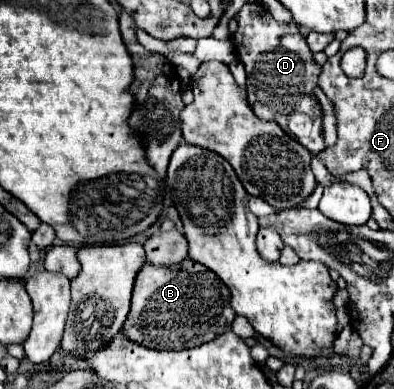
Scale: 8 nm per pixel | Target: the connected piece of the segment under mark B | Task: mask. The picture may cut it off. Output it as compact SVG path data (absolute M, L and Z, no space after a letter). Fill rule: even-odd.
M186 258L180 264L174 266L152 266L152 264L144 264L142 270L136 276L136 284L134 284L134 292L132 292L132 308L130 314L124 322L124 334L146 346L146 348L158 348L158 350L184 350L184 348L194 348L200 344L206 344L210 340L214 340L216 336L220 336L222 332L226 332L232 324L232 320L236 318L236 312L230 306L230 290L228 286L206 266ZM180 316L186 316L188 322L180 322Z

